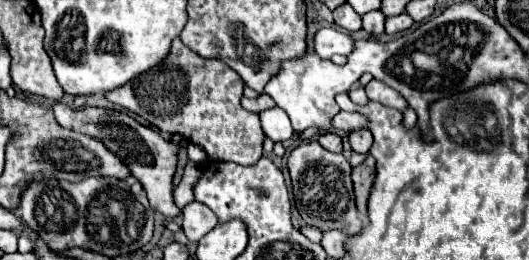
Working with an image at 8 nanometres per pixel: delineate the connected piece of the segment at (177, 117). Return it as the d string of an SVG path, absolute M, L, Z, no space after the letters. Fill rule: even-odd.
M176 37L162 65L128 81L122 89L112 89L104 97L140 117L164 133L178 133L190 143L202 147L214 161L232 161L238 165L254 165L262 157L264 131L256 113L240 105L244 91L242 77L224 61L204 59L190 51Z

